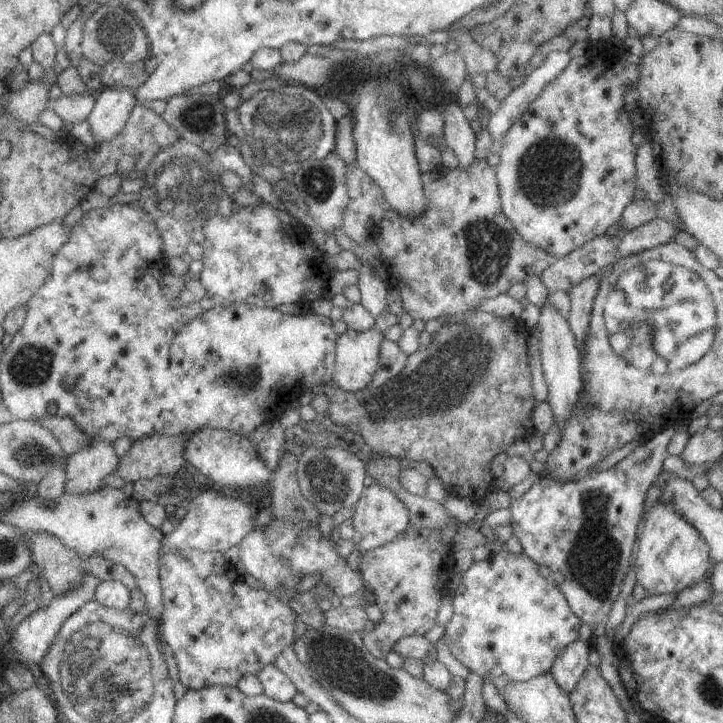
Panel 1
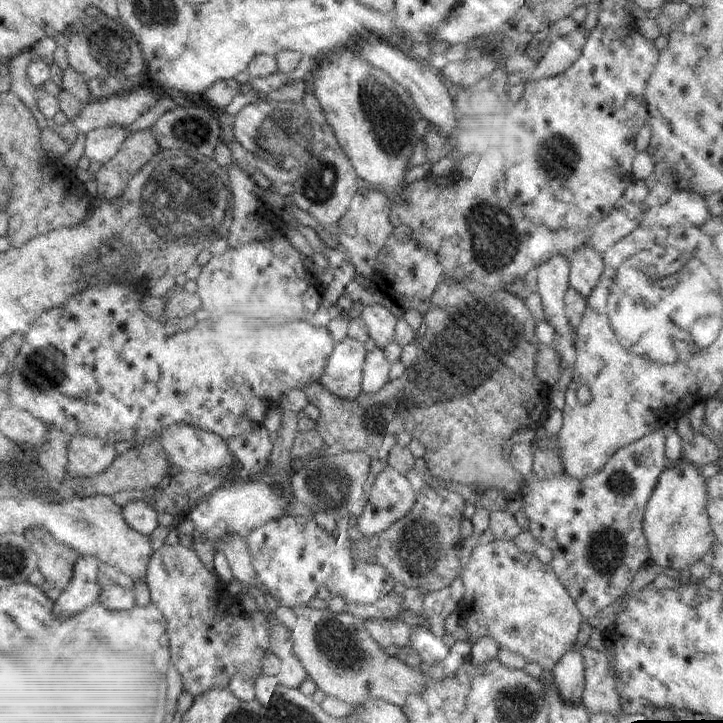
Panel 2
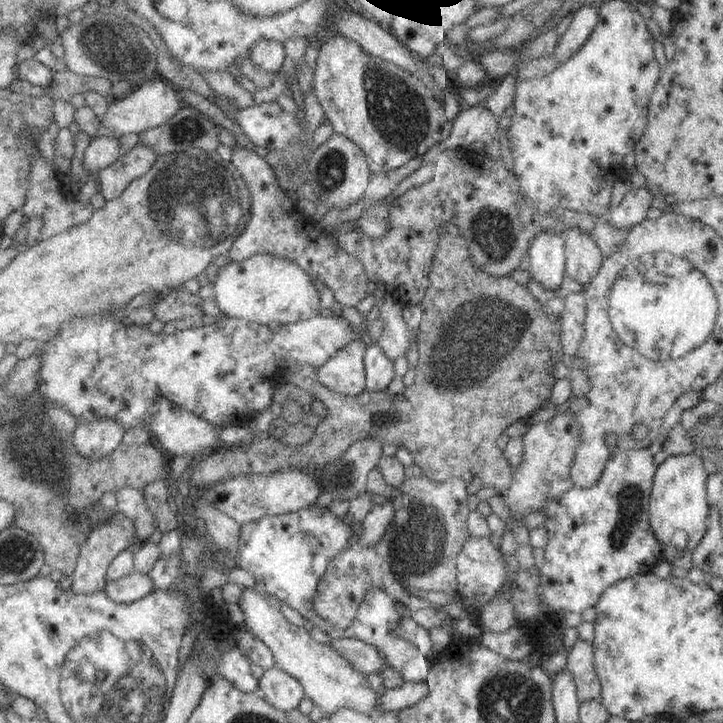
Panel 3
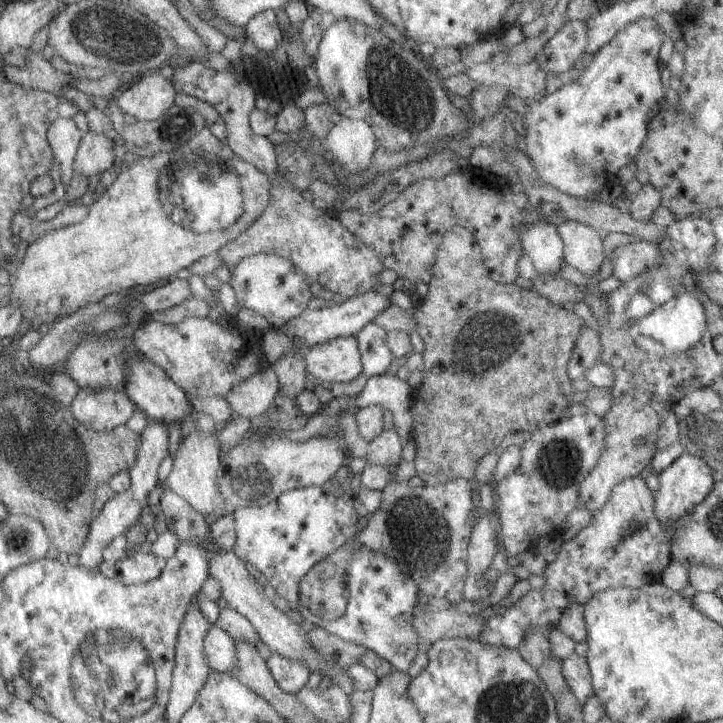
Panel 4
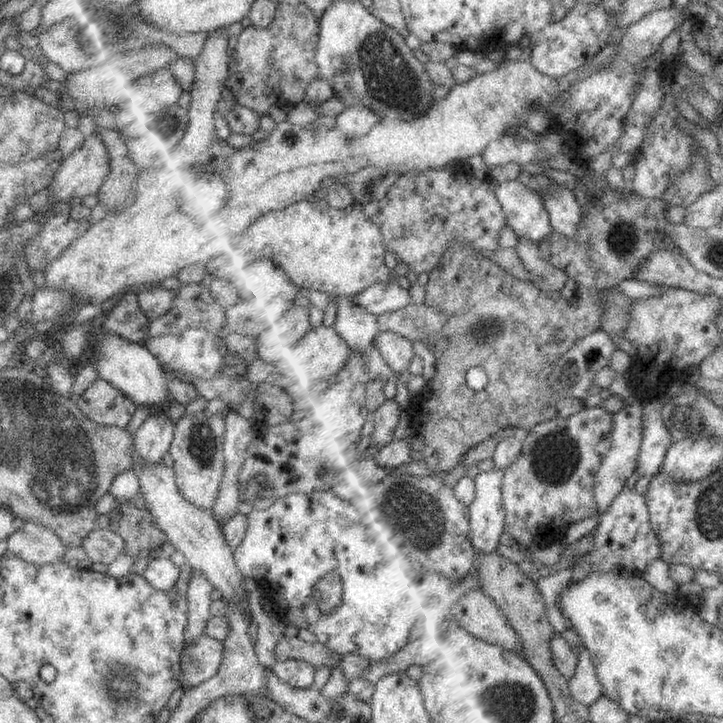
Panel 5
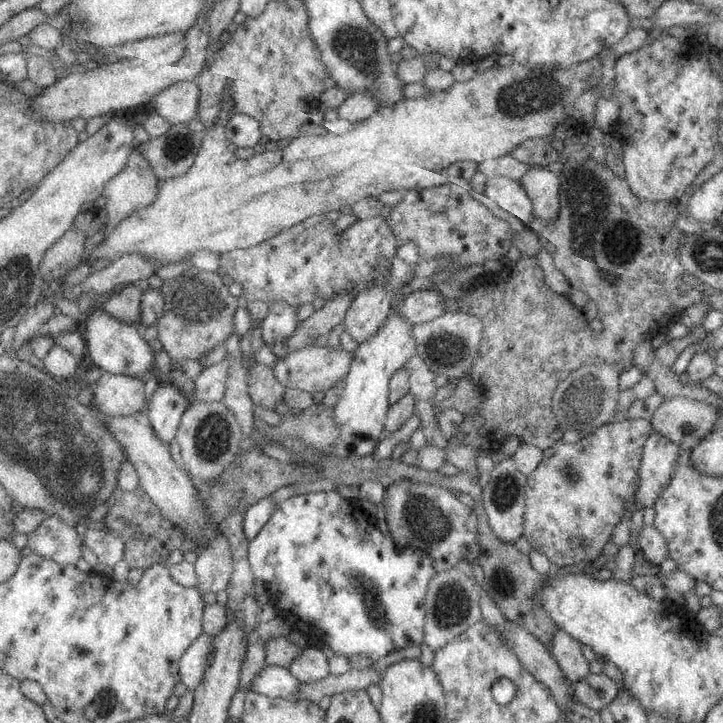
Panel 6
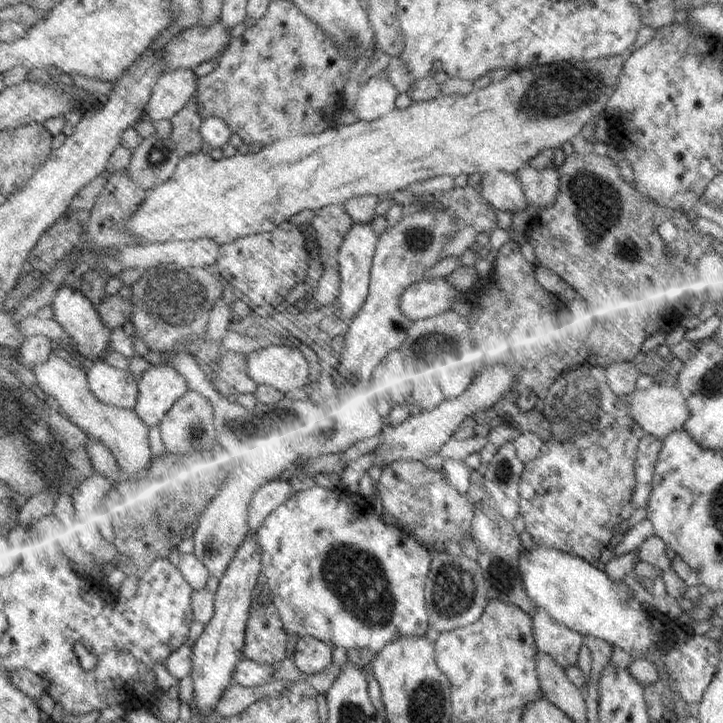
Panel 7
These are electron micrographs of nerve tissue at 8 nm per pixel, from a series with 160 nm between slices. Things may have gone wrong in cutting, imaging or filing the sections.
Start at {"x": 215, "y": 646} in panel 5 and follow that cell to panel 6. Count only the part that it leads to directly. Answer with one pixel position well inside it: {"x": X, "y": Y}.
{"x": 191, "y": 664}

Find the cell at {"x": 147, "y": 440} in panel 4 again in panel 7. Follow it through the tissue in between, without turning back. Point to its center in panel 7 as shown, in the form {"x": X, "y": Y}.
{"x": 159, "y": 387}

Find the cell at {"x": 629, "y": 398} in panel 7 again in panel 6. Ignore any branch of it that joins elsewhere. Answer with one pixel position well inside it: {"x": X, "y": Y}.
{"x": 683, "y": 421}

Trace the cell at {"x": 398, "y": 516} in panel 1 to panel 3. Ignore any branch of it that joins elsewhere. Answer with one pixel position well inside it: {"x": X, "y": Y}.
{"x": 380, "y": 518}

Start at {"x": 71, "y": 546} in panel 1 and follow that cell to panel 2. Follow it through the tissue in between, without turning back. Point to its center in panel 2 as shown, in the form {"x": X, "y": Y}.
{"x": 94, "y": 527}

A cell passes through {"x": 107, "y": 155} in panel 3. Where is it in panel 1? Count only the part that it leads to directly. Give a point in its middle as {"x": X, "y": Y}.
{"x": 113, "y": 106}

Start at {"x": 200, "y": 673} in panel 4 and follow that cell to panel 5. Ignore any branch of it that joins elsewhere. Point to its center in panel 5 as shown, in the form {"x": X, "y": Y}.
{"x": 199, "y": 591}

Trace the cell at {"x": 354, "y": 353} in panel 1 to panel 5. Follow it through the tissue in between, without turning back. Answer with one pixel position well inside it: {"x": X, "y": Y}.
{"x": 320, "y": 355}

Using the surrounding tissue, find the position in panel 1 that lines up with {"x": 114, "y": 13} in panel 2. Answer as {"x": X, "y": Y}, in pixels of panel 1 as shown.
{"x": 118, "y": 1}

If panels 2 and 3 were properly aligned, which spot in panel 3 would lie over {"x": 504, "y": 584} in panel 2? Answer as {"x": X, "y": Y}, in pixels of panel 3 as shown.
{"x": 500, "y": 584}

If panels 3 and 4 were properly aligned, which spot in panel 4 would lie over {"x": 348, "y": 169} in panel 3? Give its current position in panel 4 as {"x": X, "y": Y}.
{"x": 348, "y": 157}

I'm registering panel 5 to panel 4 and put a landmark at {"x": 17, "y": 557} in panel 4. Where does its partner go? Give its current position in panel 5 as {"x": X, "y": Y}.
{"x": 21, "y": 564}

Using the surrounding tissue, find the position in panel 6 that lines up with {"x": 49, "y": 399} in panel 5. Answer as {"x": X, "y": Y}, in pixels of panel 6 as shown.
{"x": 57, "y": 397}

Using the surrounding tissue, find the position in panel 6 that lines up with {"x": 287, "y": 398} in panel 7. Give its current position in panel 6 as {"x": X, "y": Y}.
{"x": 306, "y": 400}

